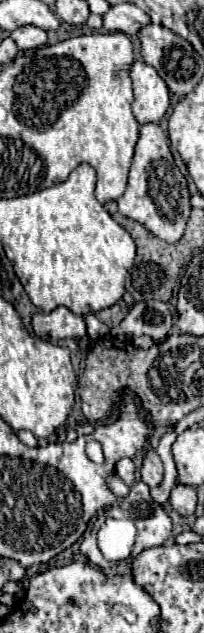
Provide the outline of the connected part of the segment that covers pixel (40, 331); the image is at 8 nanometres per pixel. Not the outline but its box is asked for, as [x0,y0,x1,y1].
[32,306,86,338]

